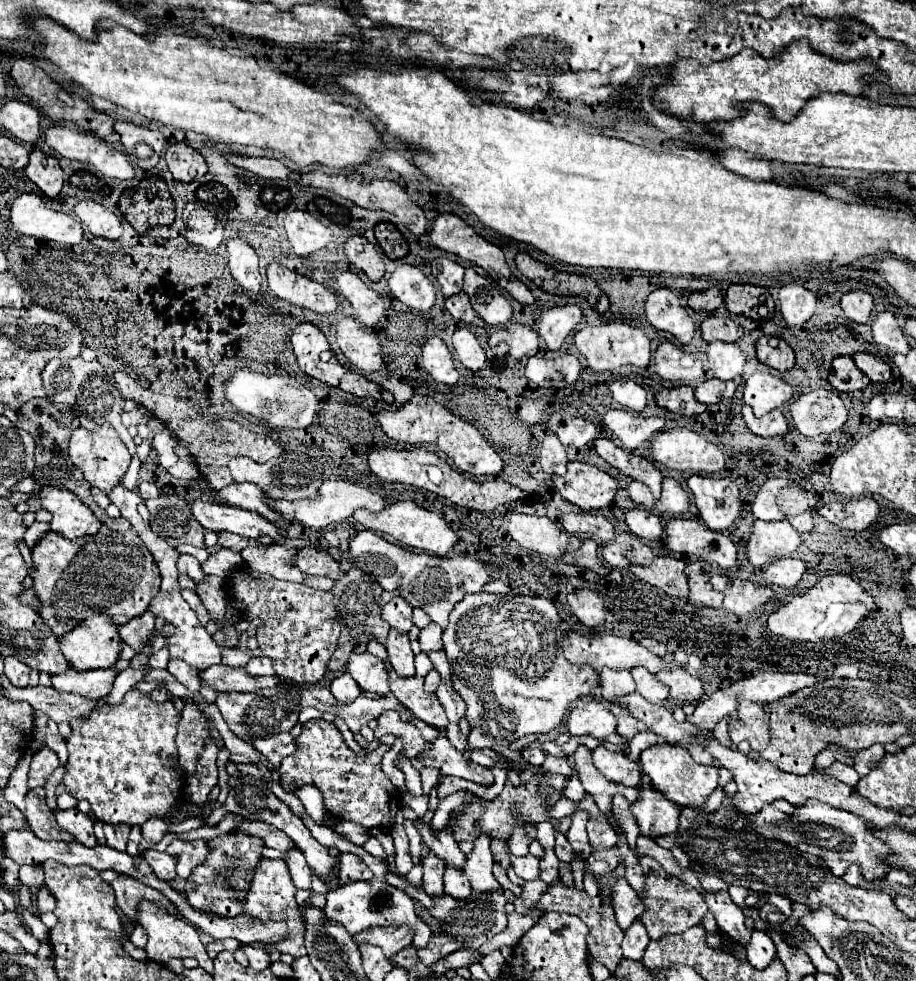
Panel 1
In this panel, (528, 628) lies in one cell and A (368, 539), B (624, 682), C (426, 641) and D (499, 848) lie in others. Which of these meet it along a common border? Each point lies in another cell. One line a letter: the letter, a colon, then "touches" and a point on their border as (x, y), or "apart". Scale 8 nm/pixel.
A: touches (456, 603)
B: touches (598, 680)
C: touches (442, 639)
D: apart

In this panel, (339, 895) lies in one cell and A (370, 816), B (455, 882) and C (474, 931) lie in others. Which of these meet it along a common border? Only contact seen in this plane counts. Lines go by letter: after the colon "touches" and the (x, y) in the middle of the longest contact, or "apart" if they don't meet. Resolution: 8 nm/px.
A: apart
B: apart
C: touches (427, 943)

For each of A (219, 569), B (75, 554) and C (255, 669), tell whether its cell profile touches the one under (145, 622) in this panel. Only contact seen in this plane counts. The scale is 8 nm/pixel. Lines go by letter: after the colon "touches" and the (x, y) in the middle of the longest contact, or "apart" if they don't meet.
A: apart
B: touches (134, 617)
C: apart

